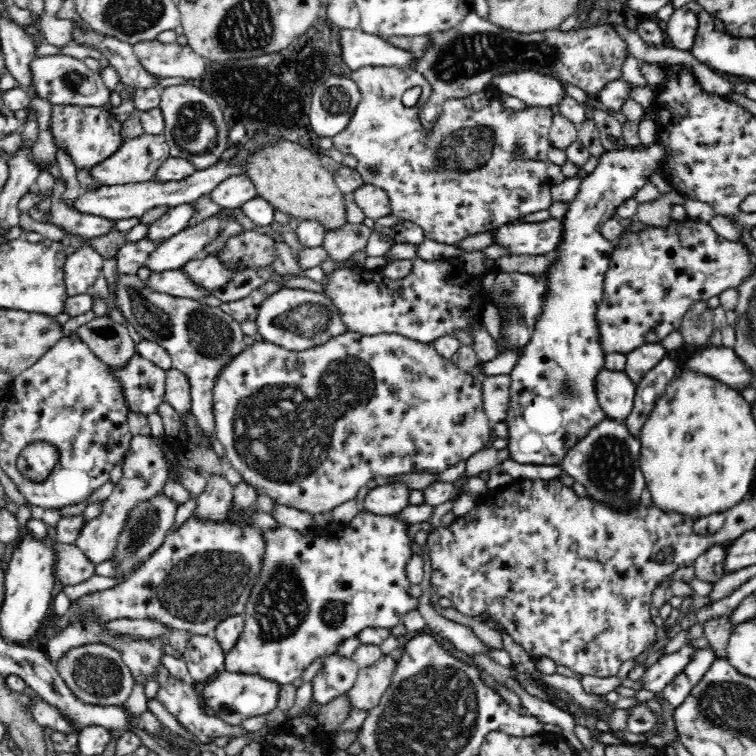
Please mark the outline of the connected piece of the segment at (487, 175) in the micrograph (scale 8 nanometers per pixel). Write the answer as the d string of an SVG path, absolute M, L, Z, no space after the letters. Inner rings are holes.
M364 66L358 70L352 71L350 77L357 85L361 92L361 98L357 104L354 114L345 126L345 130L333 136L333 147L345 154L352 154L358 161L357 171L360 173L362 180L365 183L373 184L378 188L386 191L391 204L391 214L394 217L402 218L417 224L425 234L425 238L442 242L446 244L458 245L461 240L467 236L484 232L492 231L494 228L500 228L502 224L508 224L514 219L526 216L527 214L534 214L538 210L546 210L553 201L551 195L551 188L554 186L552 178L548 176L548 165L551 163L546 155L548 148L551 146L549 139L549 130L552 124L553 113L550 107L529 106L523 110L513 110L512 108L505 108L500 101L500 93L493 87L488 87L484 91L471 94L467 98L446 99L441 105L442 110L440 116L436 119L434 127L431 132L424 133L424 126L420 120L419 114L422 106L426 104L426 100L432 94L432 85L421 75L420 72L408 68L396 68L395 66ZM414 86L422 88L421 95L418 102L412 107L406 107L402 103L402 94ZM370 168L377 168L374 173Z

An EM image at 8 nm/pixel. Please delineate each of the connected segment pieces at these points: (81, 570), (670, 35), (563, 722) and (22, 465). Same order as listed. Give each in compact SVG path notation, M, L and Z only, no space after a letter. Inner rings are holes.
M57 543L54 546L56 576L62 586L76 586L94 576L96 564L90 562L75 544Z
M686 6L674 9L670 19L664 22L663 28L669 46L690 52L698 30L697 15Z
M514 677L506 680L507 688L519 696L524 711L538 720L546 724L556 724L563 730L561 733L568 742L568 748L572 752L578 753L584 750L580 739L575 734L574 718L568 713L552 704L550 701L544 701L536 696L530 695L524 688L520 686L520 681Z
M42 441L34 442L22 448L16 460L16 468L28 479L42 482L50 474L58 459L59 452L53 444Z

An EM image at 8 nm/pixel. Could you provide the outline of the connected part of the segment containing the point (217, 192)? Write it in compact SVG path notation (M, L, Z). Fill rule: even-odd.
M248 175L228 176L217 184L209 194L220 208L241 208L241 206L258 197L258 193Z

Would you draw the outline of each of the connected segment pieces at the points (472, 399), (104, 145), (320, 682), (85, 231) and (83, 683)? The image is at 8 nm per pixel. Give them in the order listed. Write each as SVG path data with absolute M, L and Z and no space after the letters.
M348 331L328 339L324 344L301 351L286 350L264 340L255 341L234 356L218 373L214 383L212 412L215 436L226 450L228 466L237 470L244 481L248 481L260 494L269 496L275 504L306 511L311 515L330 512L347 500L355 499L358 490L378 476L388 478L410 472L440 473L448 470L460 460L466 460L480 452L493 440L490 428L492 422L483 407L482 380L462 371L452 359L440 355L432 345L396 334L363 336Z
M56 105L52 106L52 135L56 148L63 147L77 168L93 167L110 158L125 141L120 135L122 123L110 113L110 109L96 106Z
M338 655L326 656L318 674L312 680L313 700L322 705L345 694L354 684L359 666L351 659Z
M54 179L54 186L51 191L51 217L54 225L66 230L68 238L84 237L88 240L97 236L116 231L114 219L81 213L65 204L62 194L66 190L66 180Z
M92 643L70 648L57 660L56 669L72 692L87 705L123 706L135 685L133 674L120 653L105 644Z

